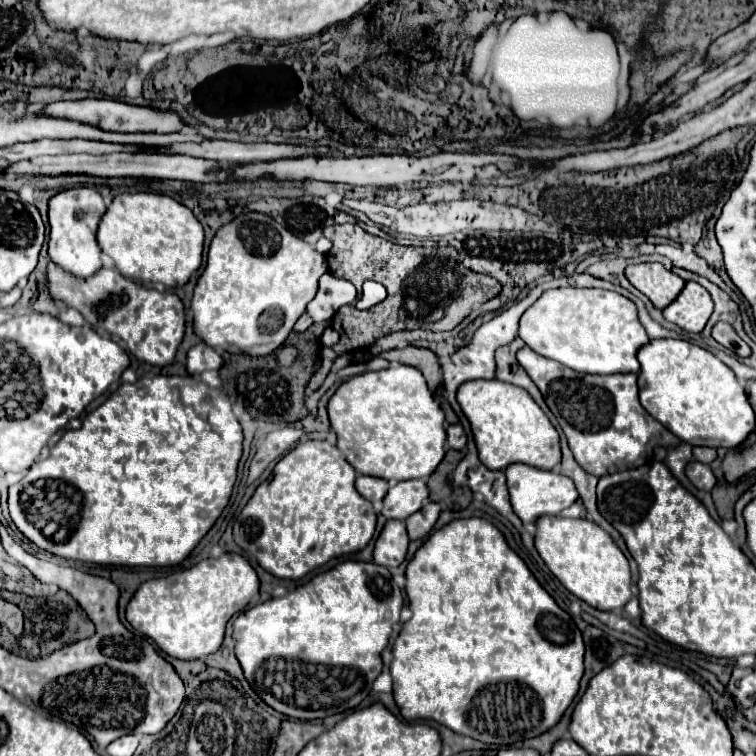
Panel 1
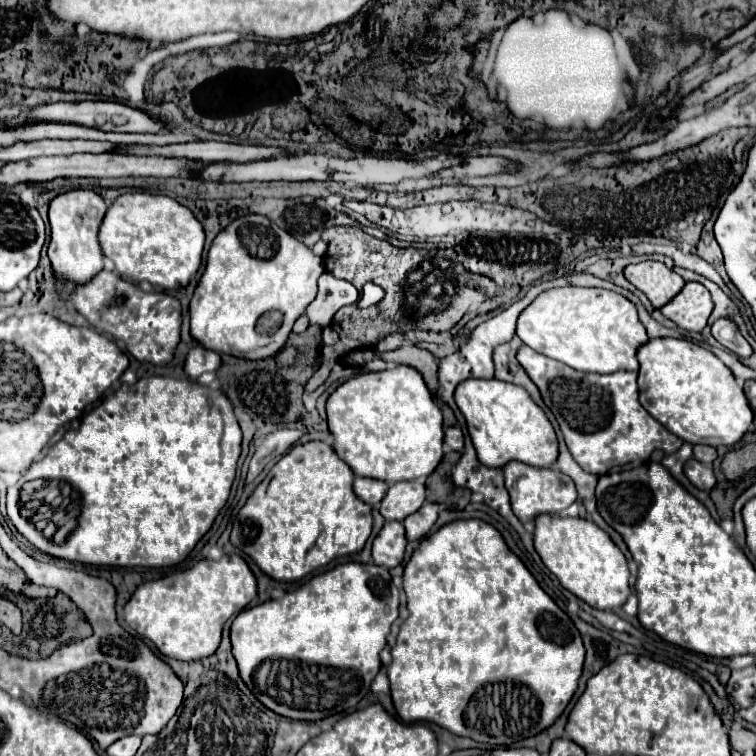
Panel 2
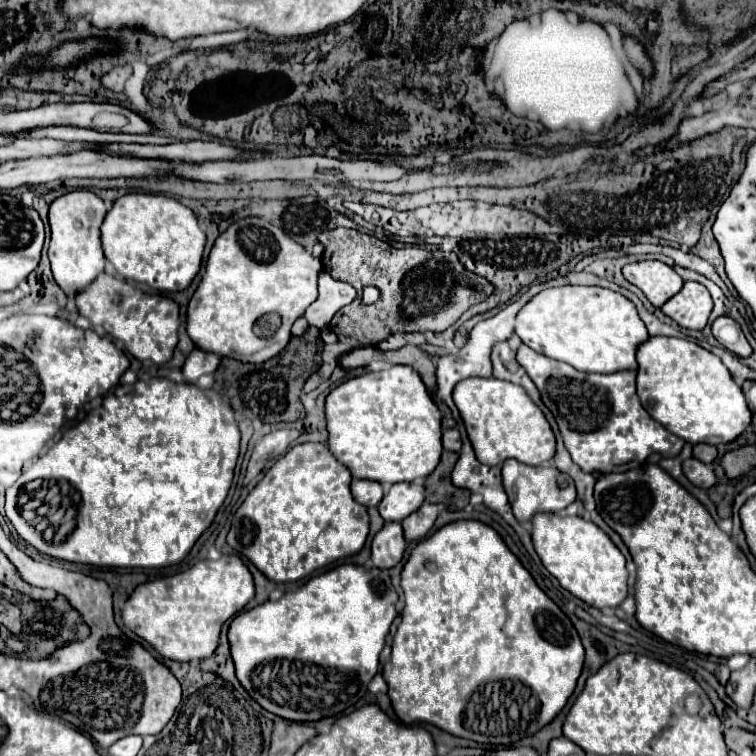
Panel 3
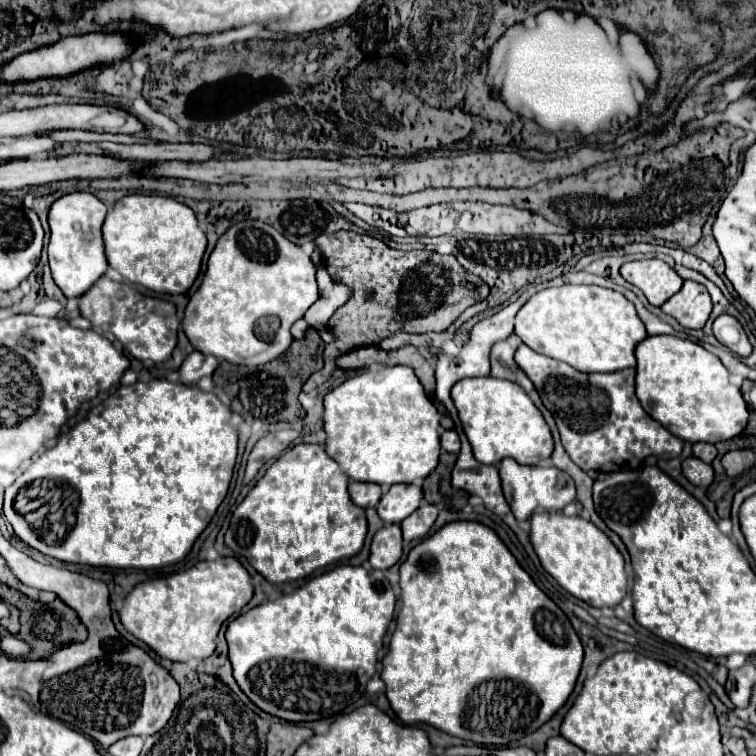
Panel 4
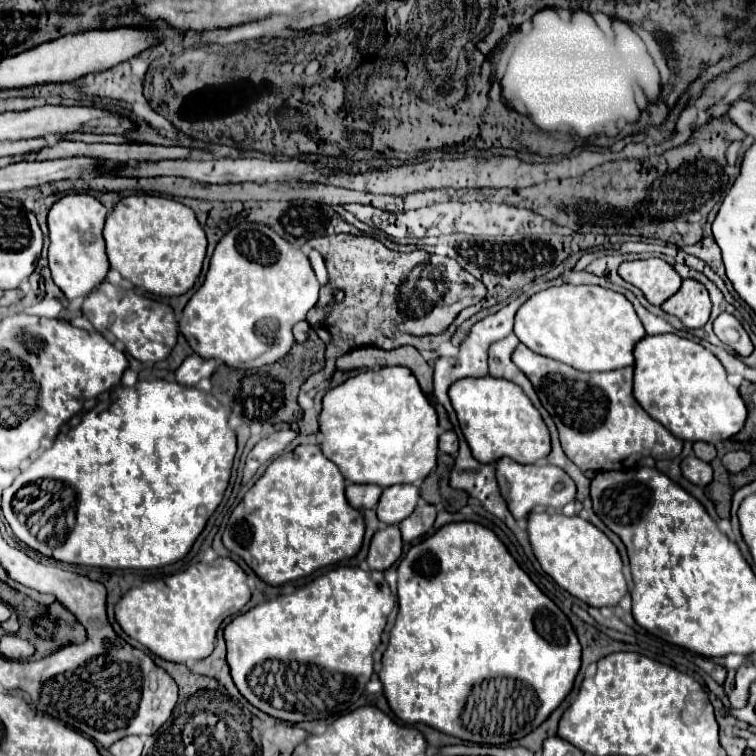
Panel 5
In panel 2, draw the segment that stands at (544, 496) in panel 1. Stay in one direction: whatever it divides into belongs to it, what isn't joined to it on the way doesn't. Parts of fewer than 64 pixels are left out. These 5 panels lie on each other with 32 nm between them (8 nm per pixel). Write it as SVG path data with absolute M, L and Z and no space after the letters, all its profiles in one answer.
M508 462L504 466L504 478L512 510L520 518L520 522L530 522L540 514L558 514L578 498L572 480L562 472L556 472L554 468L534 468L522 462Z

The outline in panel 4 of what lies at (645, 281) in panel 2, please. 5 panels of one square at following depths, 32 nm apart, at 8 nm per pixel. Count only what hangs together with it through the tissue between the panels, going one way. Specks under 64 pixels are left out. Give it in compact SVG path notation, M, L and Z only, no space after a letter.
M662 260L628 262L622 266L622 276L638 286L652 306L662 306L670 296L682 288L682 278Z

